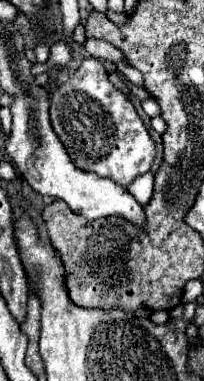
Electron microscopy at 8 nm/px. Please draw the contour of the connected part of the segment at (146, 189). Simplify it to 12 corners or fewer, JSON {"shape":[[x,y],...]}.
{"shape":[[154,173],[136,177],[128,191],[140,205],[152,197]]}

